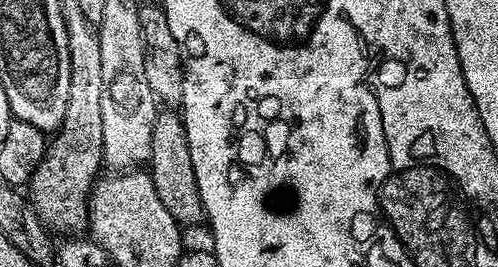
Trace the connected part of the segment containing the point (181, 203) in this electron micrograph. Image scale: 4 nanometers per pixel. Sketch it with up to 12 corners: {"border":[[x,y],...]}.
{"border":[[159,111],[148,171],[180,226],[206,211],[181,115]]}

